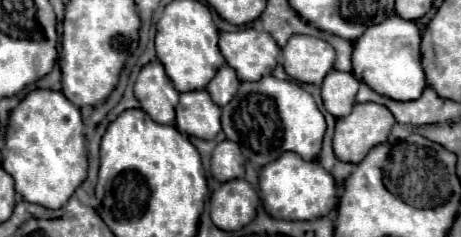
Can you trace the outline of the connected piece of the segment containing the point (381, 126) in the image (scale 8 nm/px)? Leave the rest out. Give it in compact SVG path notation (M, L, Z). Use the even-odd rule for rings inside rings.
M356 104L352 114L338 118L334 132L334 154L342 162L358 164L372 146L384 144L394 126L394 116L382 104Z

